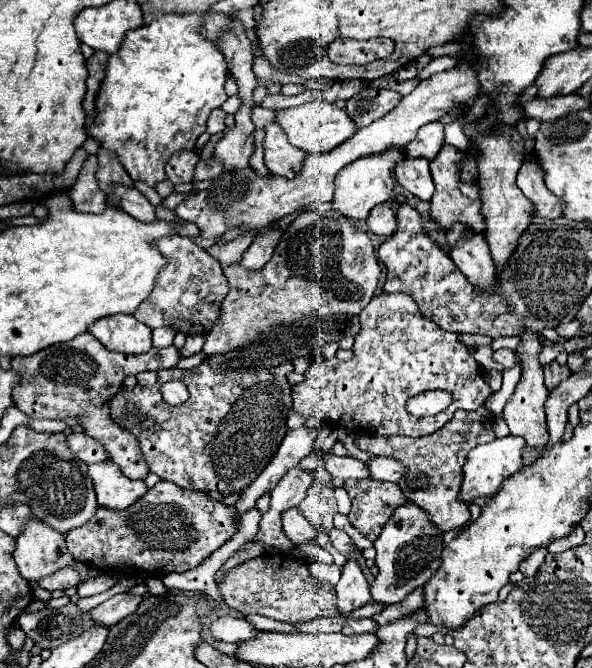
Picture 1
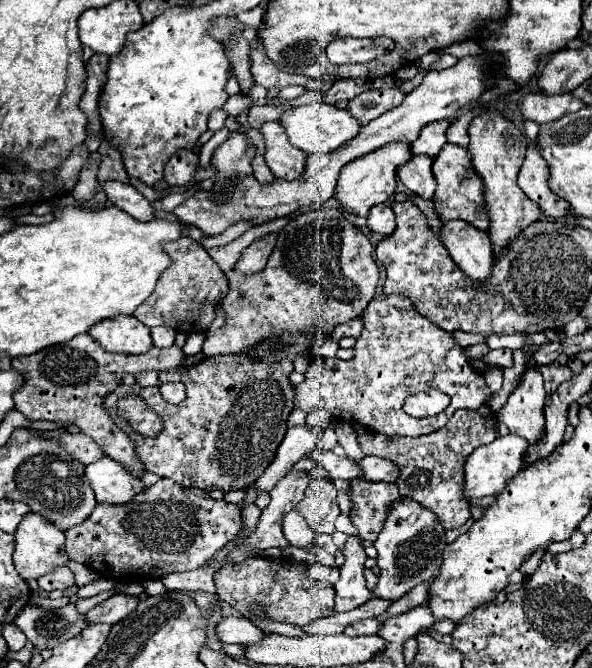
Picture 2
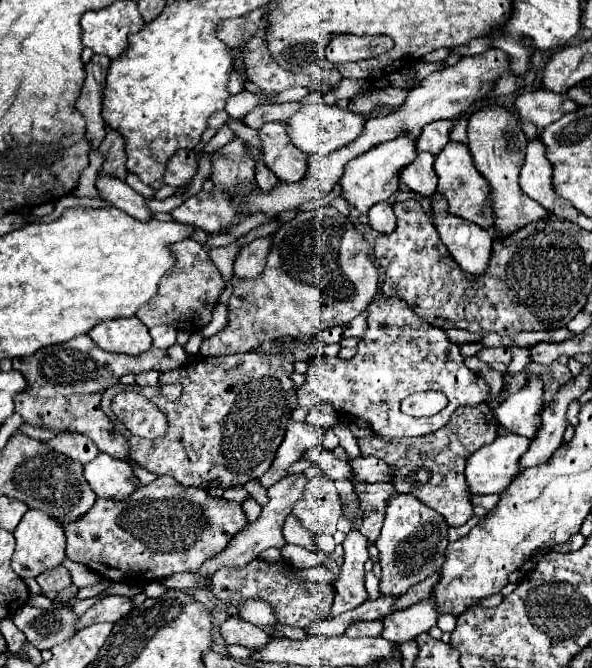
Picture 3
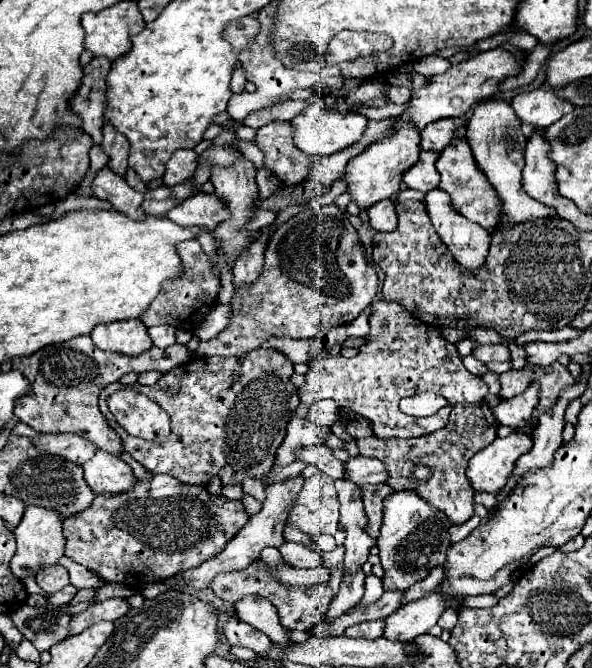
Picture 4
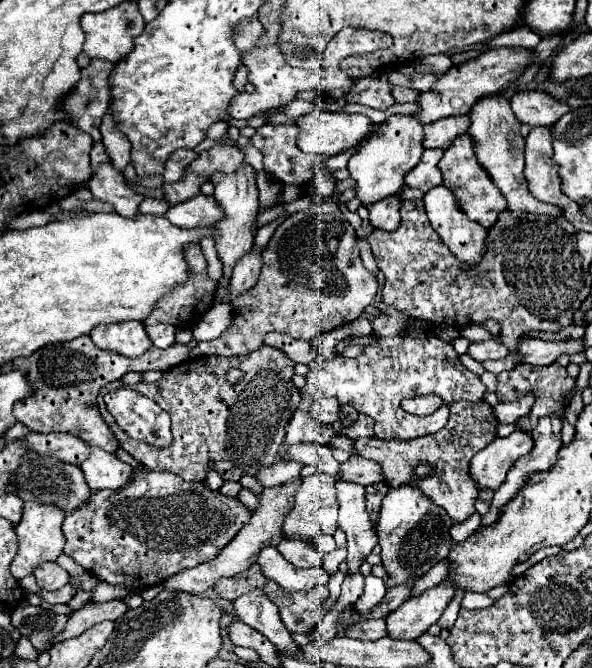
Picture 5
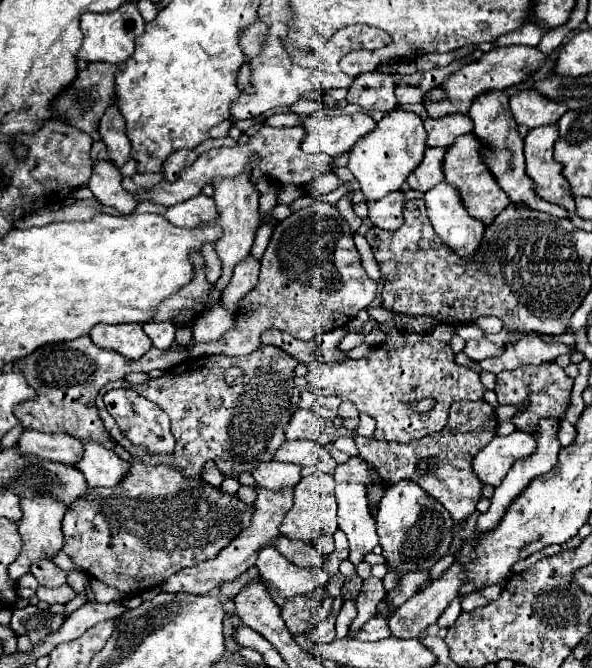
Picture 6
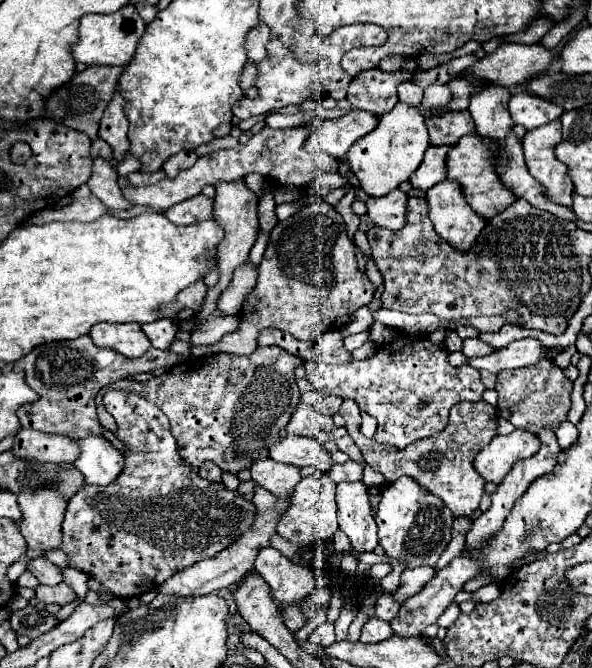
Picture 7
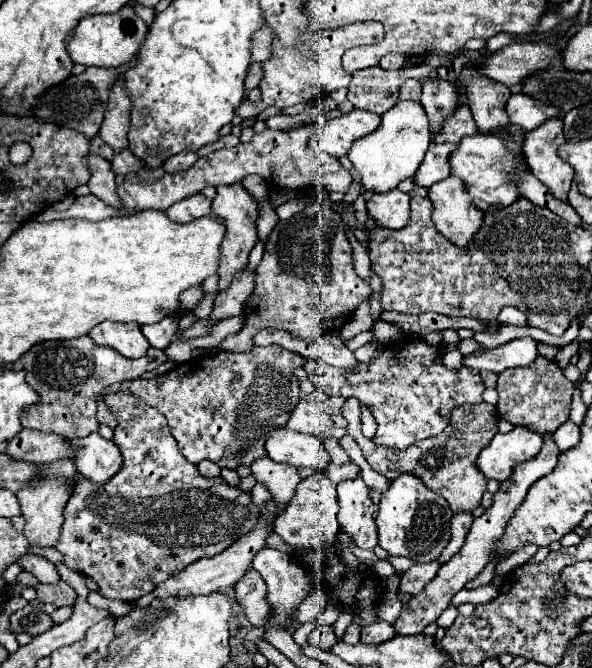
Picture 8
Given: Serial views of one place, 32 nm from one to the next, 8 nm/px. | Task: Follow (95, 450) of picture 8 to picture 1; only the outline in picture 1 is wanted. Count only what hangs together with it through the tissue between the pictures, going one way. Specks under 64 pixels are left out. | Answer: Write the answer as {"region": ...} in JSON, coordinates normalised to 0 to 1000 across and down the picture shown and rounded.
{"region":[[[193,692],[155,695],[149,710],[155,713],[166,754],[182,763],[213,763],[250,737],[243,719],[213,716]]]}

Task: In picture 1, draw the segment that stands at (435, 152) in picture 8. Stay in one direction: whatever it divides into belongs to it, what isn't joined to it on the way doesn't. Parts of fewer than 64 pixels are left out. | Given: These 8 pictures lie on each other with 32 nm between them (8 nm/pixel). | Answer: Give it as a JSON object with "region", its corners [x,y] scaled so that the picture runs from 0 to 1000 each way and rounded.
{"region":[[[703,237],[703,240],[679,240],[666,249],[666,266],[669,272],[699,290],[709,299],[726,299],[733,287],[730,263],[723,257],[723,240]]]}

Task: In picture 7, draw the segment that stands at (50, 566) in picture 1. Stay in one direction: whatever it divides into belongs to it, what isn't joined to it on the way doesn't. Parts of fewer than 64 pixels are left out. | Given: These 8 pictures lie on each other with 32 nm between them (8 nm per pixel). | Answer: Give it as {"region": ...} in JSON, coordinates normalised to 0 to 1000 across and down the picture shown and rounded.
{"region":[[[71,731],[71,734],[61,734],[61,737],[41,737],[41,740],[30,740],[30,754],[34,754],[34,763],[37,763],[37,784],[34,784],[34,799],[41,802],[44,808],[44,826],[41,832],[34,832],[34,838],[27,838],[17,853],[14,853],[14,865],[20,871],[30,868],[34,859],[44,856],[44,844],[57,835],[68,835],[74,832],[81,823],[95,823],[101,820],[105,814],[105,775],[108,775],[108,763],[111,763],[111,749],[108,743],[101,743],[95,734],[88,731]]]}

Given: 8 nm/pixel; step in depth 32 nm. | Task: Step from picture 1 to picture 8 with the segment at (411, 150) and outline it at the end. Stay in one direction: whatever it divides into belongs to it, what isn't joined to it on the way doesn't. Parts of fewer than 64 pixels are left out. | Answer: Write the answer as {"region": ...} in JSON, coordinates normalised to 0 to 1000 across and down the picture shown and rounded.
{"region":[[[774,162],[760,174],[753,174],[753,183],[747,189],[750,195],[736,204],[730,204],[730,213],[764,213],[774,216],[777,207],[804,201],[804,183],[797,180],[794,162]]]}

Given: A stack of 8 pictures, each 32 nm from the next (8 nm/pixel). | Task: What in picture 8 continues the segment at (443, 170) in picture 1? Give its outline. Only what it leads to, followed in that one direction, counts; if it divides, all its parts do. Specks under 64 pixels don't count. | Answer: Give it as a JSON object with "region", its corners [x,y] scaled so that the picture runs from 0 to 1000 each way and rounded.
{"region":[[[787,204],[774,213],[774,222],[757,237],[760,263],[770,263],[784,272],[787,287],[794,290],[797,305],[818,317],[838,317],[875,299],[872,287],[865,287],[865,269],[858,269],[858,251],[865,251],[865,234],[858,234],[858,222],[851,210],[838,210],[834,204]]]}

